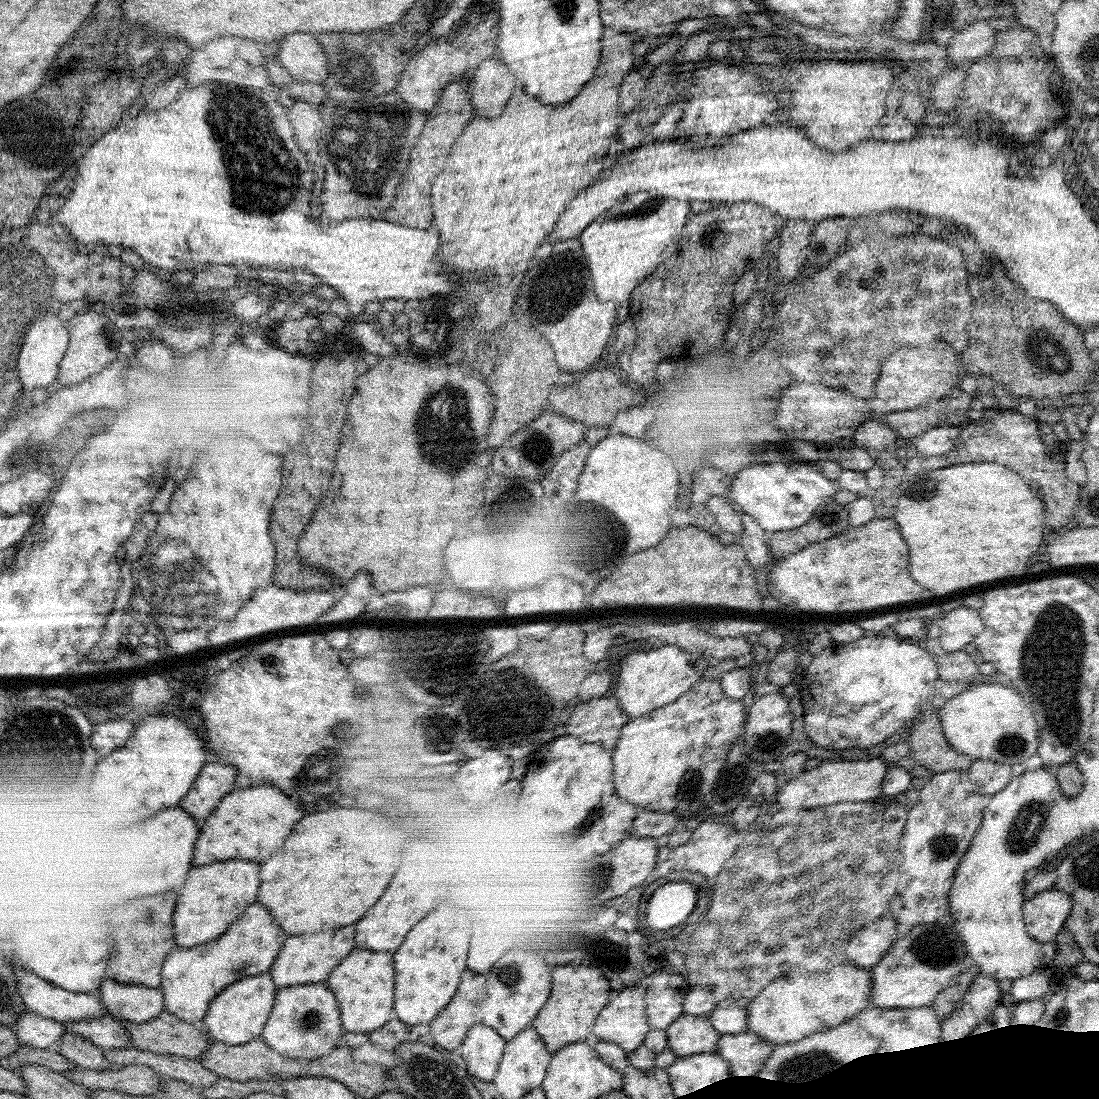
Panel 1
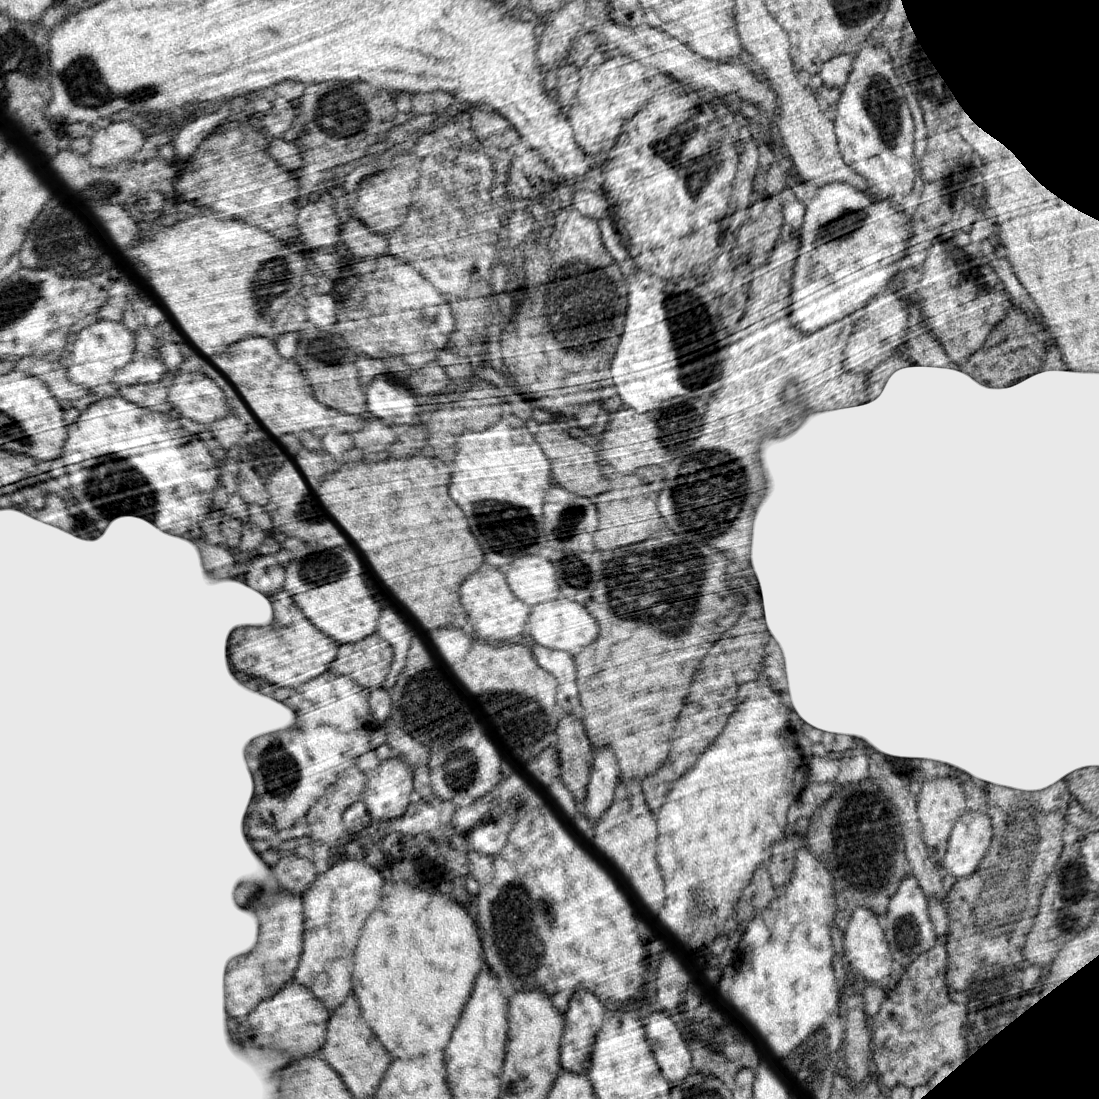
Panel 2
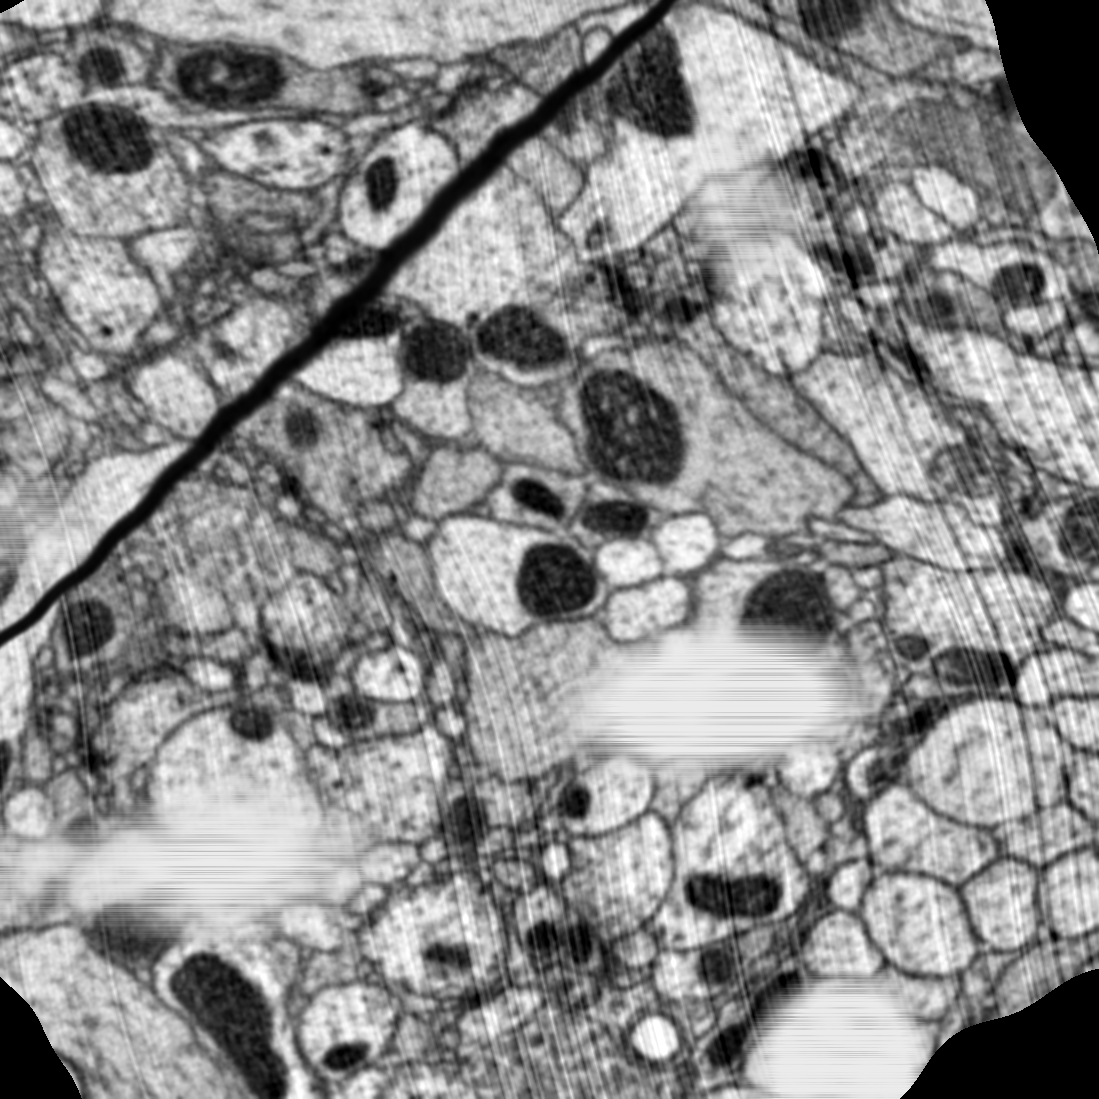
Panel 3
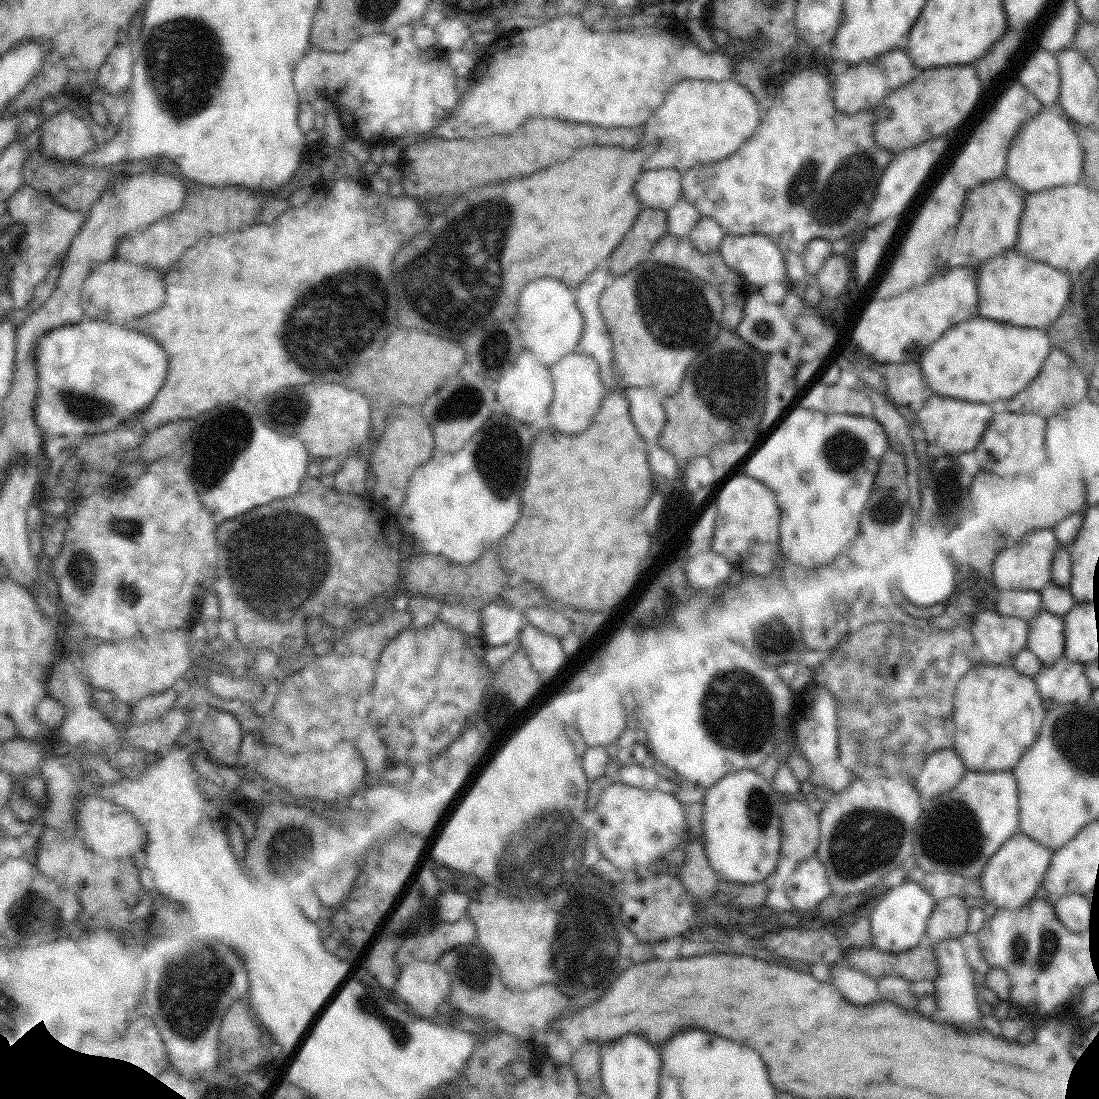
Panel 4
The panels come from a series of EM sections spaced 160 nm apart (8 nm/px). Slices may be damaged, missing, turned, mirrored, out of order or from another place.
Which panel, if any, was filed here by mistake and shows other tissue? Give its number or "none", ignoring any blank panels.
none

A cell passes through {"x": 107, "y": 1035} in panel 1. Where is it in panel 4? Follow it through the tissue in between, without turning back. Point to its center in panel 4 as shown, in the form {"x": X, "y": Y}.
{"x": 1080, "y": 99}

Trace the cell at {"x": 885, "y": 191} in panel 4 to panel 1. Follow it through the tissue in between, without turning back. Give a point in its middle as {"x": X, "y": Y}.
{"x": 214, "y": 896}

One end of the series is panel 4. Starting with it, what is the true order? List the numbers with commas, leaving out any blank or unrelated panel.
4, 2, 3, 1

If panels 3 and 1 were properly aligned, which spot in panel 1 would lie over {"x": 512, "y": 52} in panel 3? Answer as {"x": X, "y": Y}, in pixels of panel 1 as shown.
{"x": 410, "y": 3}

